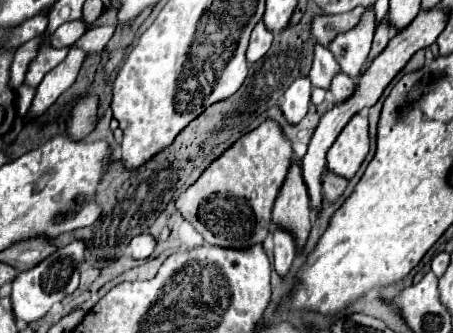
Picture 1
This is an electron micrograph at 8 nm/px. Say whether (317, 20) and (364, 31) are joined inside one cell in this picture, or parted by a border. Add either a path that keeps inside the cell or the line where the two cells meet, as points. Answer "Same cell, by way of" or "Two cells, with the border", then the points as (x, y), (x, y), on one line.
Two cells, with the border (327, 46), (336, 35), (355, 27), (365, 8)

